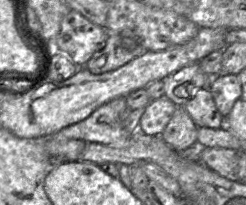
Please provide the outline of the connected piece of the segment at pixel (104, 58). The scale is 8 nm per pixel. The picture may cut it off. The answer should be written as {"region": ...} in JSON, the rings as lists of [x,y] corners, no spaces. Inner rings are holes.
{"region":[[[108,33],[103,47],[93,54],[84,67],[93,74],[106,73],[118,69],[147,51],[131,38]]]}

